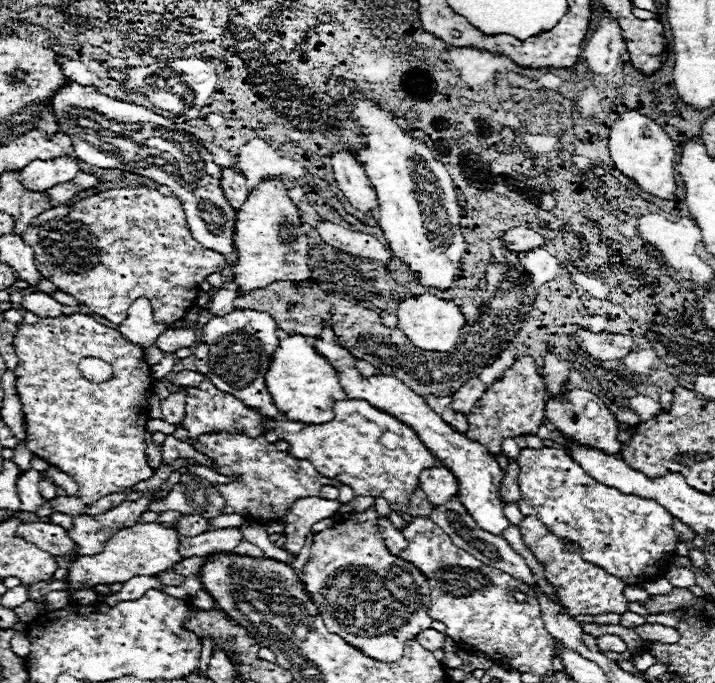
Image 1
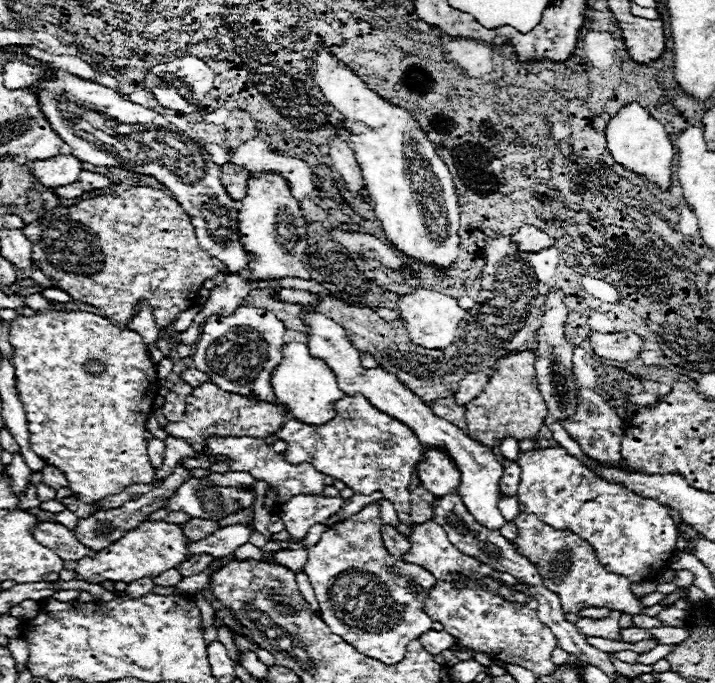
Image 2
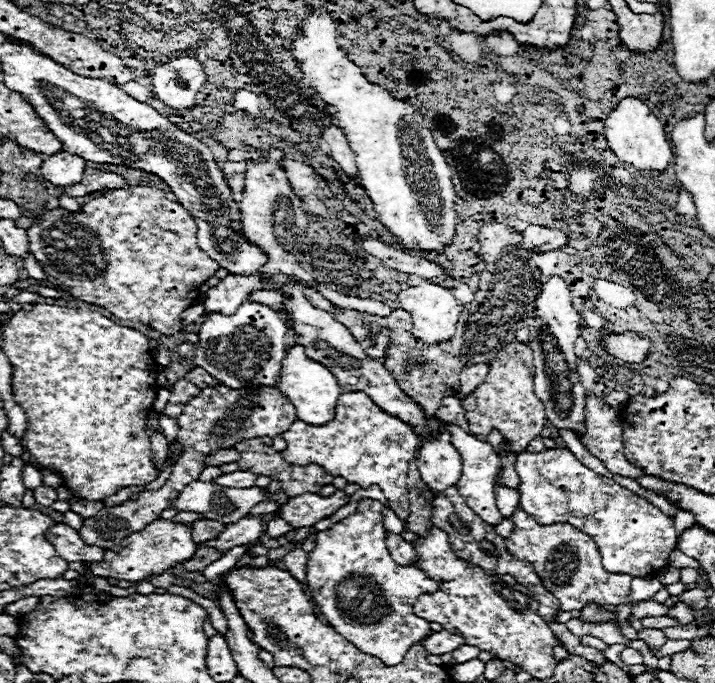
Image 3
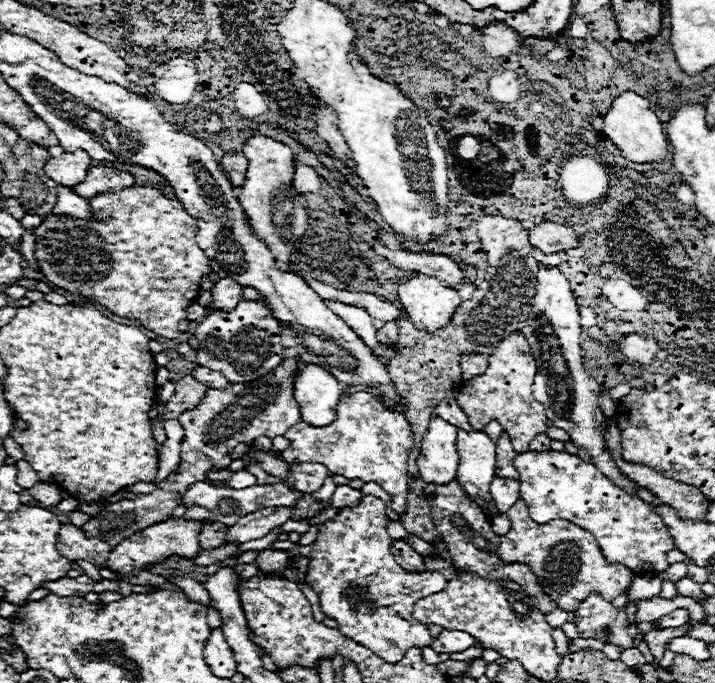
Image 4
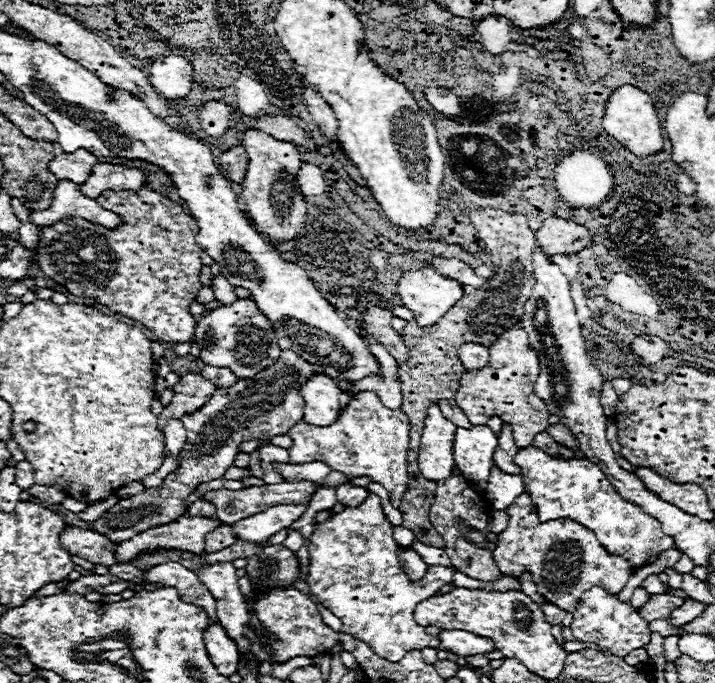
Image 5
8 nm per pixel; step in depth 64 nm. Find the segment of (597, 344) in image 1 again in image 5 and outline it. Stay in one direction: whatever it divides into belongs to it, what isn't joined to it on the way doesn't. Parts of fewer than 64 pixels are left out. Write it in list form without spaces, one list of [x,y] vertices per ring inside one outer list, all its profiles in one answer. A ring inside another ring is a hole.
[[[640,336],[632,342],[632,352],[636,356],[642,358],[642,362],[648,366],[648,364],[656,364],[660,360],[664,360],[672,348],[668,342],[664,342],[662,338],[652,338],[652,336]]]

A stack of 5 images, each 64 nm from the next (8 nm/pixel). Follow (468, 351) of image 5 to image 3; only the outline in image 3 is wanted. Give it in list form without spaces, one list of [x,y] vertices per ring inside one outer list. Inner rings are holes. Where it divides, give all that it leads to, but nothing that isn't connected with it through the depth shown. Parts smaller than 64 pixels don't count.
[[[484,362],[466,366],[464,372],[460,374],[460,390],[458,390],[460,396],[458,398],[464,398],[468,392],[472,392],[484,380],[486,374],[488,374],[488,364],[484,364]]]

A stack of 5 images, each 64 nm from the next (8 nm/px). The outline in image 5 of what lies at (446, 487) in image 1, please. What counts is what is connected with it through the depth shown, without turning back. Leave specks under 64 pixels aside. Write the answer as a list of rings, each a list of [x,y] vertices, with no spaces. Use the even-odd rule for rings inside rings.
[[[438,402],[432,404],[424,420],[418,452],[418,468],[428,480],[446,480],[452,476],[452,466],[456,464],[452,456],[454,432],[456,426],[442,416]]]

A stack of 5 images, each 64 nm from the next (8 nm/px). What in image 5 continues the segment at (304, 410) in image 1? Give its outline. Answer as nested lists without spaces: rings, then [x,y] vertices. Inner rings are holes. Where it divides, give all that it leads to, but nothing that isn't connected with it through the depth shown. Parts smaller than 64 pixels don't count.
[[[316,374],[300,388],[304,398],[304,422],[314,426],[328,426],[340,414],[340,388],[326,374]]]

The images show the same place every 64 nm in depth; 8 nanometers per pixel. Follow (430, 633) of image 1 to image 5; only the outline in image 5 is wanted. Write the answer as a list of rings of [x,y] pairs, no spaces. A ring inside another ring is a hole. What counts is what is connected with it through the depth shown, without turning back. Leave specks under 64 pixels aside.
[[[442,630],[438,634],[438,640],[440,640],[438,650],[448,650],[458,656],[476,656],[494,650],[494,640],[464,630]]]

